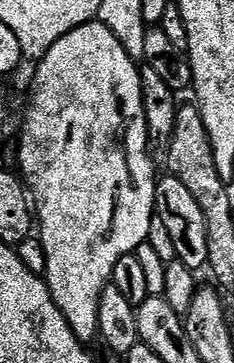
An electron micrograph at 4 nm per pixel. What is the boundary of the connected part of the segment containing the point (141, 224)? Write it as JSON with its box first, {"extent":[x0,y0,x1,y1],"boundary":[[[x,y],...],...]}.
{"extent":[19,20,157,344],"boundary":[[[93,20],[74,28],[44,58],[39,59],[36,70],[36,83],[32,86],[32,103],[28,106],[28,115],[24,118],[24,131],[20,134],[20,167],[19,173],[26,179],[26,185],[34,199],[38,211],[38,237],[45,250],[46,268],[44,274],[48,283],[48,291],[54,304],[66,316],[74,336],[79,342],[91,344],[96,342],[100,328],[98,326],[98,300],[102,300],[102,292],[112,281],[112,273],[122,260],[122,256],[135,254],[142,243],[148,241],[150,222],[156,212],[157,167],[148,148],[148,129],[146,128],[146,112],[142,108],[142,84],[137,63],[127,54],[126,48],[115,38],[110,28],[99,20]]]}

